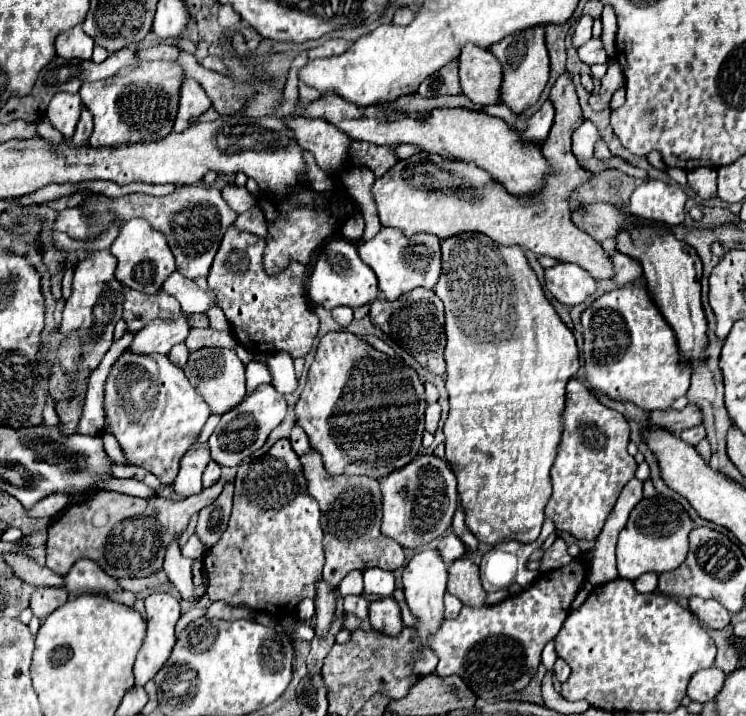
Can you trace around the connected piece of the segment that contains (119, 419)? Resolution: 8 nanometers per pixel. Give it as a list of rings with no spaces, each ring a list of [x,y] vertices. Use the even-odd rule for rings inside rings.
[[[123,351],[119,359],[113,363],[105,387],[103,387],[103,407],[109,421],[109,433],[117,439],[123,453],[127,455],[127,463],[137,465],[153,473],[163,485],[175,481],[179,471],[179,461],[185,451],[195,443],[197,435],[201,433],[203,425],[207,423],[211,411],[203,397],[191,387],[181,367],[173,365],[167,355],[153,353],[153,355],[139,355],[133,351]]]

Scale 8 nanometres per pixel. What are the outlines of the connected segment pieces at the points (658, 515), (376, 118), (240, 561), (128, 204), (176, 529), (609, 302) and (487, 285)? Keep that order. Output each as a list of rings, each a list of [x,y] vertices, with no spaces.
[[[665,497],[641,499],[631,511],[625,529],[619,533],[617,541],[617,571],[621,579],[635,581],[643,573],[663,573],[677,569],[689,549],[687,535],[693,529],[691,517],[681,503]]]
[[[319,97],[309,107],[303,107],[299,103],[297,115],[327,117],[327,121],[339,125],[339,129],[343,129],[349,137],[373,145],[409,143],[421,147],[423,153],[435,153],[447,157],[447,161],[473,163],[479,169],[487,171],[493,181],[503,185],[507,193],[515,197],[539,197],[549,177],[549,161],[543,157],[537,145],[531,145],[531,149],[523,149],[523,145],[519,145],[519,137],[515,137],[515,129],[511,129],[503,119],[461,107],[435,109],[425,117],[415,117],[415,115],[391,113],[383,105],[355,109],[353,105],[339,101],[339,97]]]
[[[279,439],[265,455],[253,459],[251,463],[239,465],[235,477],[235,497],[233,513],[229,525],[217,545],[213,545],[203,557],[203,567],[207,573],[207,597],[211,601],[223,601],[231,607],[249,607],[253,611],[267,613],[271,617],[289,617],[295,607],[305,597],[317,595],[317,581],[321,577],[325,549],[323,549],[323,529],[319,523],[321,509],[315,499],[307,493],[307,481],[301,471],[299,455],[293,451],[289,439]]]
[[[203,183],[177,187],[173,193],[163,197],[153,197],[147,193],[129,193],[117,199],[97,199],[89,207],[85,207],[85,211],[97,217],[99,221],[99,227],[95,229],[97,233],[101,233],[107,227],[107,223],[115,217],[115,213],[121,223],[133,217],[147,219],[151,225],[155,225],[155,229],[165,233],[173,257],[177,261],[177,271],[187,279],[207,277],[225,229],[229,227],[229,223],[237,219],[237,215],[221,197],[221,191]]]
[[[225,479],[183,501],[173,501],[159,495],[141,499],[115,491],[97,491],[93,497],[67,507],[67,511],[51,523],[47,541],[47,567],[59,575],[65,575],[73,567],[75,557],[81,557],[99,563],[99,567],[113,579],[135,579],[153,575],[161,571],[167,547],[171,545],[171,541],[183,535],[191,515],[215,501],[223,485]]]
[[[641,281],[613,289],[593,301],[581,315],[583,361],[587,383],[621,403],[633,403],[645,411],[669,409],[689,389],[691,367],[677,351],[675,333],[659,317]]]
[[[461,233],[455,237],[449,237],[441,241],[441,277],[433,289],[433,293],[443,301],[445,305],[445,335],[447,335],[447,345],[445,345],[445,363],[447,363],[447,393],[449,393],[449,417],[445,421],[443,433],[445,433],[445,445],[447,445],[447,463],[451,465],[455,477],[457,477],[457,491],[461,505],[467,515],[467,527],[469,531],[483,543],[497,545],[503,541],[519,539],[523,543],[533,543],[539,533],[541,525],[545,519],[545,505],[551,495],[551,481],[549,481],[549,469],[557,457],[557,447],[559,439],[563,433],[563,409],[565,409],[565,385],[571,379],[571,375],[577,373],[579,369],[579,353],[575,345],[575,337],[571,329],[561,321],[557,315],[555,307],[551,301],[545,297],[543,287],[531,269],[523,247],[519,245],[499,245],[491,241],[483,233]]]

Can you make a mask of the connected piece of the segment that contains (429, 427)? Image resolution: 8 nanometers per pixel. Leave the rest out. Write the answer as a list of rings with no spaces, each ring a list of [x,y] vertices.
[[[437,403],[427,407],[427,411],[425,411],[425,431],[435,433],[437,423],[439,423],[439,415],[441,415],[441,407]]]

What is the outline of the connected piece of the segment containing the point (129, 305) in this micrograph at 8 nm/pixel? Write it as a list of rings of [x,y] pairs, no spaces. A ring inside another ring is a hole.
[[[127,289],[123,307],[125,307],[123,317],[127,321],[129,331],[133,333],[143,329],[153,319],[171,319],[181,313],[181,305],[163,291],[155,295],[145,295],[145,293]]]

